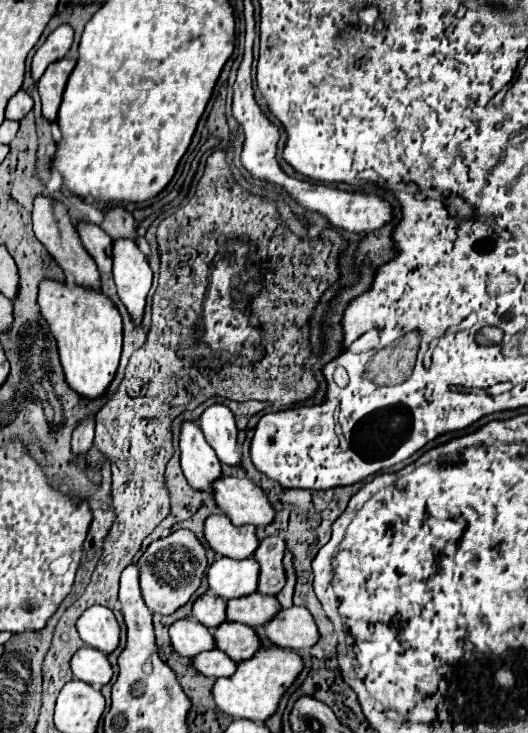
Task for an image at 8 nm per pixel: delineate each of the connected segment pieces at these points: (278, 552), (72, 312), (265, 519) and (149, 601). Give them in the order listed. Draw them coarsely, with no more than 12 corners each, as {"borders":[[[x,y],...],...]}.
{"borders":[[[279,536],[263,538],[253,558],[259,562],[261,594],[285,586]],[[43,280],[39,308],[69,388],[101,398],[121,356],[103,292]],[[221,476],[211,486],[233,526],[265,526],[273,508],[245,476]],[[191,530],[139,558],[147,608],[173,614],[199,588],[205,548]]]}

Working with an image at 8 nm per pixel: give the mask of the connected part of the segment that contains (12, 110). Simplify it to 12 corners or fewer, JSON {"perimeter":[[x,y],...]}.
{"perimeter":[[25,90],[9,100],[5,116],[21,120],[31,108],[33,98]]}

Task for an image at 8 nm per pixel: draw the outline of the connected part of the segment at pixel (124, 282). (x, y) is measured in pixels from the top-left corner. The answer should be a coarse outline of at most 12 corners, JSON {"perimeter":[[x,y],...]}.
{"perimeter":[[133,240],[113,244],[117,294],[143,322],[151,276]]}

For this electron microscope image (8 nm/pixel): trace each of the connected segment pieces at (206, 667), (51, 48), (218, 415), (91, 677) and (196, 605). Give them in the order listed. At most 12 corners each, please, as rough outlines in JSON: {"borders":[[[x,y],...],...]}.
{"borders":[[[219,648],[193,656],[203,676],[231,676],[237,668]],[[73,28],[53,30],[31,60],[37,82],[51,62],[73,44]],[[211,404],[199,426],[219,460],[241,466],[237,428],[225,404]],[[79,648],[71,656],[73,678],[105,686],[113,676],[107,654]],[[205,592],[193,602],[193,618],[207,628],[227,620],[225,600]]]}

